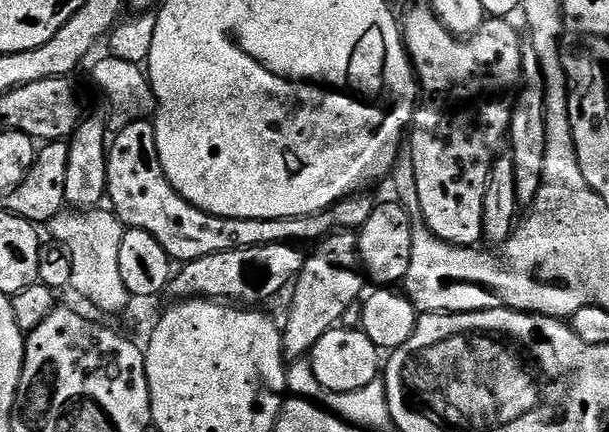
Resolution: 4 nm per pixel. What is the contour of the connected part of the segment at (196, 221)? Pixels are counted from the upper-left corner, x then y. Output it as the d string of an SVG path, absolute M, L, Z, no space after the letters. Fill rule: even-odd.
M144 119L142 121L132 121L130 125L124 125L118 130L119 133L110 138L109 148L107 151L107 196L106 200L111 201L110 208L113 210L116 217L119 218L119 222L122 223L127 229L140 229L145 231L149 235L153 235L153 239L157 239L157 243L161 243L161 247L167 252L168 257L175 263L186 263L189 261L196 261L201 259L205 255L217 255L221 251L233 251L234 249L240 249L241 247L261 247L262 245L268 245L269 243L304 243L303 241L311 241L310 243L318 243L325 237L331 236L332 233L341 233L344 231L357 231L365 223L369 223L369 215L373 215L375 206L377 204L376 198L366 197L366 192L360 191L350 197L346 197L343 201L338 201L330 209L323 209L319 213L313 215L305 215L304 217L286 217L285 219L225 219L224 217L218 217L212 213L206 213L201 211L197 207L193 207L189 204L182 195L174 189L169 183L169 179L165 175L165 171L161 167L159 162L159 156L157 155L157 147L155 146L155 127L150 120Z

